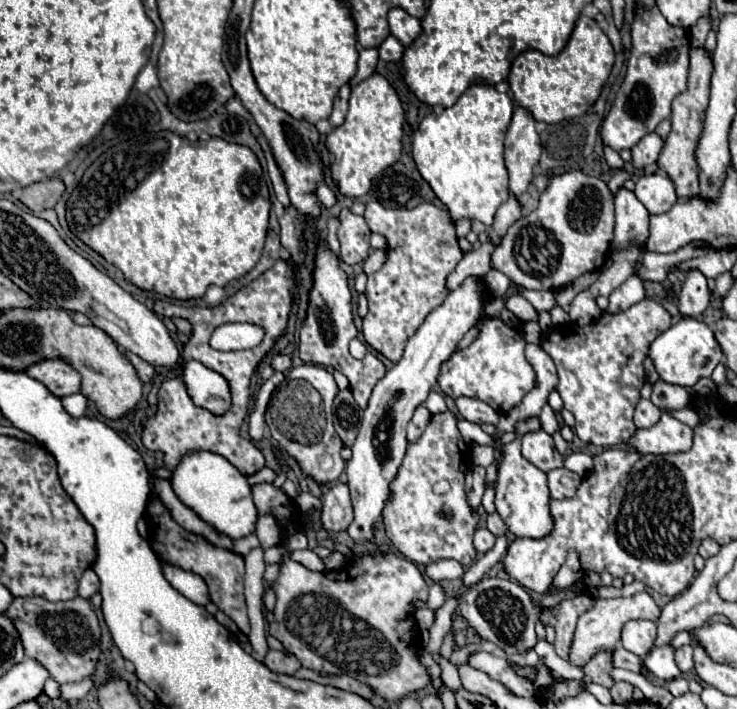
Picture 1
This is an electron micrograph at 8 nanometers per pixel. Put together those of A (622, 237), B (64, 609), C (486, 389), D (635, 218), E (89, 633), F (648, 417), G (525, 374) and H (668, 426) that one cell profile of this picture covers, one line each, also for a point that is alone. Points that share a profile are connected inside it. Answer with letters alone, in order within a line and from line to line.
A D
B E
C G
F
H

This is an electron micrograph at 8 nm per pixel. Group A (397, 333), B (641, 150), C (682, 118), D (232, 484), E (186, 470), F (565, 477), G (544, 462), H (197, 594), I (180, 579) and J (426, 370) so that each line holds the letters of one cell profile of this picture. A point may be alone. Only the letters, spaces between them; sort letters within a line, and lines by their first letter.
A
B
C
D E
F
G
H I
J

